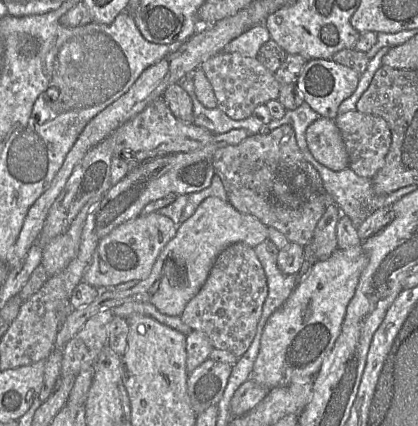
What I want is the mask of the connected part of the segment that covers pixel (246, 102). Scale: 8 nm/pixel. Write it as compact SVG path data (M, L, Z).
M222 51L203 62L201 69L212 85L217 108L233 120L244 120L253 114L257 106L278 99L281 85L275 74L265 68L257 58Z

